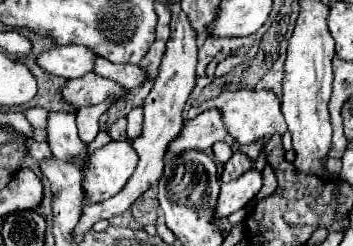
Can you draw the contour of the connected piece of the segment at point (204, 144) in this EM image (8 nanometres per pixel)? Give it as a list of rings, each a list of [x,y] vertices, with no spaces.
[[[209,108],[209,110],[201,112],[197,118],[185,122],[179,138],[169,146],[169,150],[173,154],[179,154],[189,148],[207,150],[215,142],[233,144],[235,140],[231,140],[231,134],[227,132],[227,128],[223,128],[223,118],[219,116],[219,110]]]

